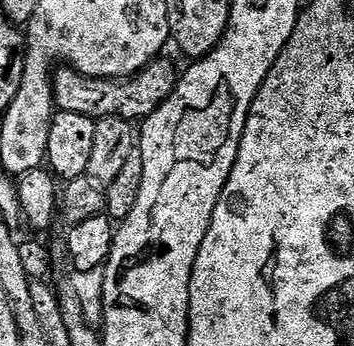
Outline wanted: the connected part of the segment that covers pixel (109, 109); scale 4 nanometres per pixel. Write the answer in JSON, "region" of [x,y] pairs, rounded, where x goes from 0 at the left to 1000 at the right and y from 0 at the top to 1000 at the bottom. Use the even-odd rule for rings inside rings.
{"region":[[[444,162],[359,231],[308,231],[302,225],[251,225],[206,202],[201,188],[172,188],[169,205],[147,214],[147,292],[167,324],[212,324],[220,335],[297,341],[333,335],[364,347],[404,347],[460,306],[477,277],[494,272],[503,234],[503,199],[466,162]]]}

